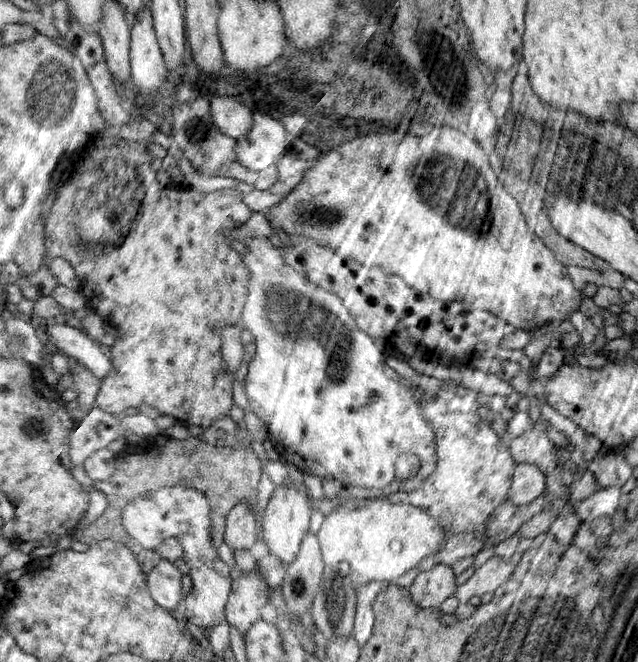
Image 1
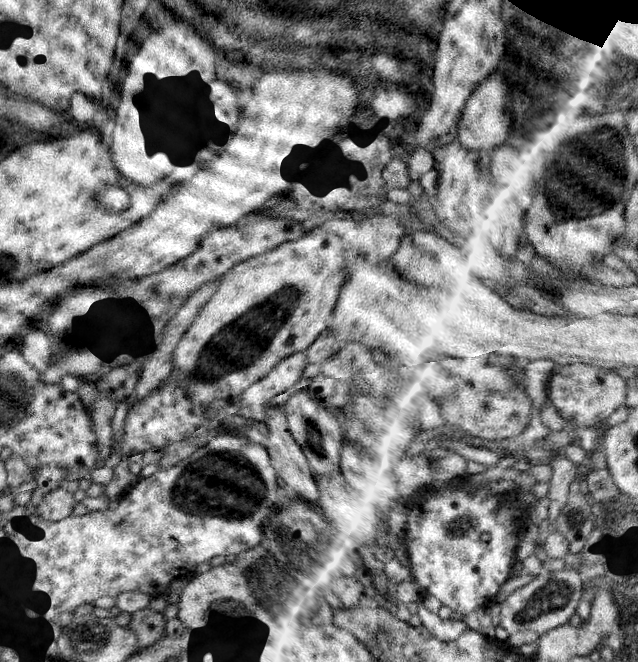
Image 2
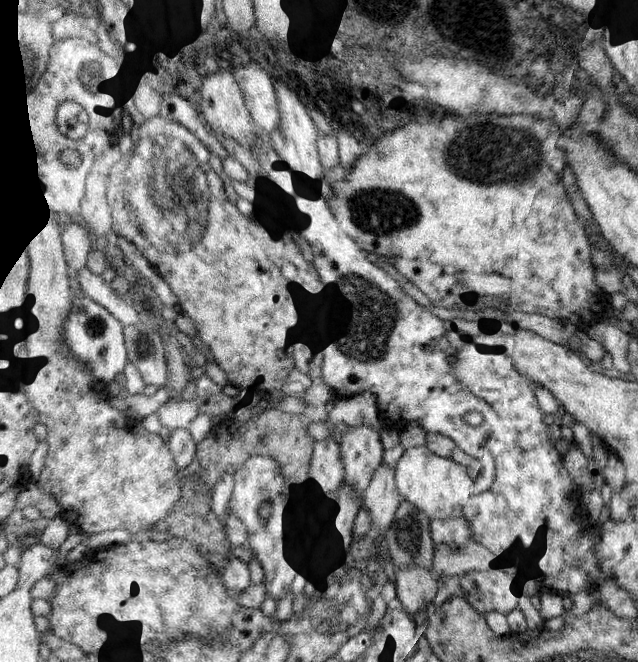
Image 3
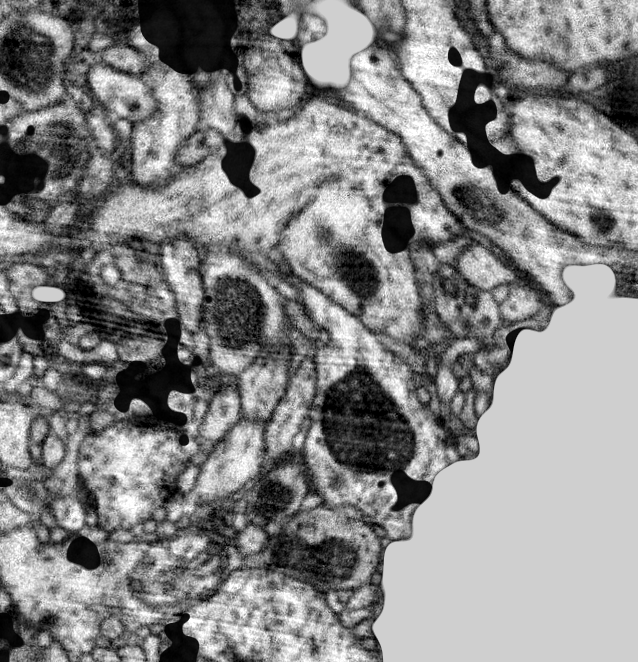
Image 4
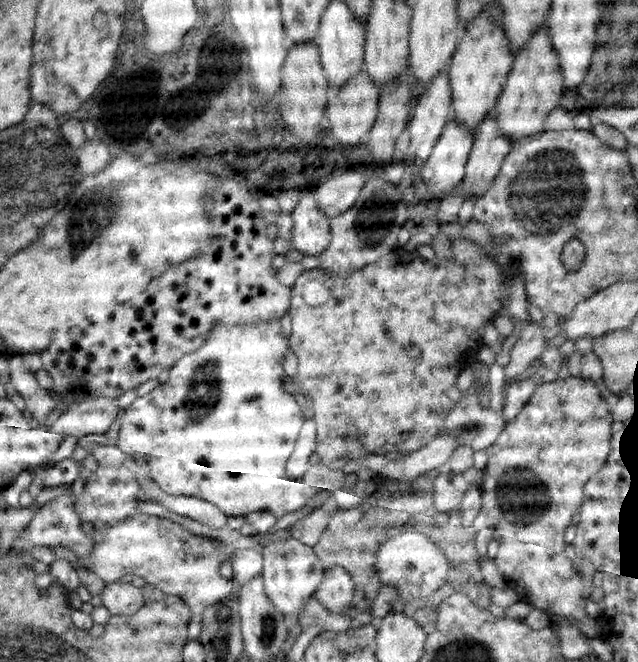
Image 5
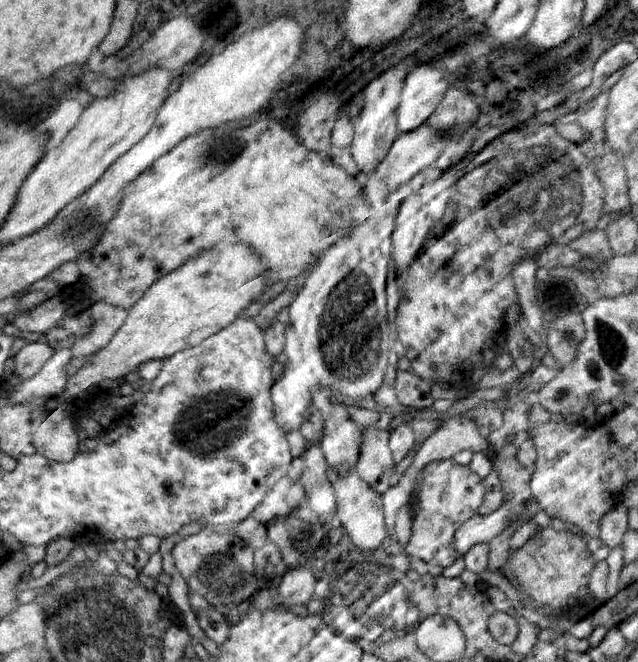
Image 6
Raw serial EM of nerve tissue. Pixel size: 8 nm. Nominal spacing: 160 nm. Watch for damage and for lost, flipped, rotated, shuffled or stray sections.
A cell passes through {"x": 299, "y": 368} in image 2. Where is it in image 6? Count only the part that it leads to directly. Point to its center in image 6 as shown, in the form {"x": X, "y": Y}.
{"x": 206, "y": 447}

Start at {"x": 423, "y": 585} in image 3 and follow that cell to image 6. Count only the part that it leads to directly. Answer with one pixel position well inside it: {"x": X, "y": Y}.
{"x": 297, "y": 587}

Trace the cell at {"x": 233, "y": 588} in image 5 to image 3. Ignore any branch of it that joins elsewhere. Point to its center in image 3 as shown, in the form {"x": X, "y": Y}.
{"x": 434, "y": 485}

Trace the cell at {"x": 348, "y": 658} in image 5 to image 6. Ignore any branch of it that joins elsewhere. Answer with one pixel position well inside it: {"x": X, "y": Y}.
{"x": 448, "y": 495}

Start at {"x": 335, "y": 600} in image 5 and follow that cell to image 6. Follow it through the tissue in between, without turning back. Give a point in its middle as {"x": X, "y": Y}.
{"x": 375, "y": 462}

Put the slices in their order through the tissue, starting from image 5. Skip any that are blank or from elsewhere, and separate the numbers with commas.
5, 1, 3, 6, 4, 2

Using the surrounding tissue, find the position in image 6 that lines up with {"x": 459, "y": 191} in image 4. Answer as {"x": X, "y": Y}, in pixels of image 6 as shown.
{"x": 107, "y": 217}

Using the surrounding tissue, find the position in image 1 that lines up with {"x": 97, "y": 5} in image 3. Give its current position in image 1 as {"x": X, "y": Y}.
{"x": 57, "y": 6}

